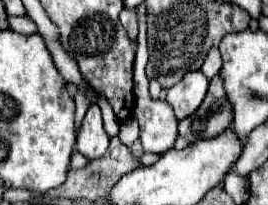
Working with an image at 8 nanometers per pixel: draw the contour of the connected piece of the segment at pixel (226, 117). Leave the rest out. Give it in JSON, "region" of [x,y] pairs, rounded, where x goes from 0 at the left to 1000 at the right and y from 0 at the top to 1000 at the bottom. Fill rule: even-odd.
{"region":[[[799,371],[746,527],[664,595],[664,654],[701,702],[821,663],[866,605],[866,537],[836,459],[843,449],[828,429],[828,380]]]}

